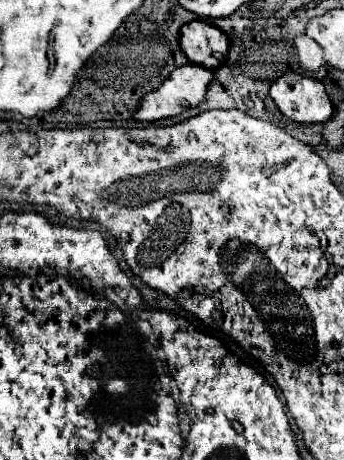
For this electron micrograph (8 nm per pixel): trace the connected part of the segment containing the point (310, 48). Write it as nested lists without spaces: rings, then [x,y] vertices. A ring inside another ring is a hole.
[[[305,34],[295,38],[295,48],[299,52],[301,66],[307,68],[307,70],[317,70],[323,64],[323,60],[325,60],[321,46],[313,38],[309,38]]]

